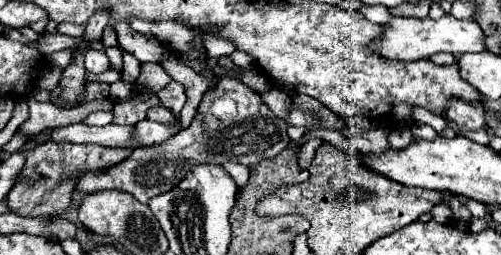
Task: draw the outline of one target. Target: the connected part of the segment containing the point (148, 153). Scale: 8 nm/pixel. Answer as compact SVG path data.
M220 77L218 87L204 93L198 113L188 129L174 135L174 139L166 139L166 143L134 149L128 159L110 167L110 171L102 175L82 175L76 191L124 191L134 195L138 201L148 203L150 197L176 187L200 163L222 165L226 161L236 161L252 167L264 159L276 157L288 145L290 137L286 125L282 125L282 119L278 119L262 99L258 99L258 93L236 79Z

